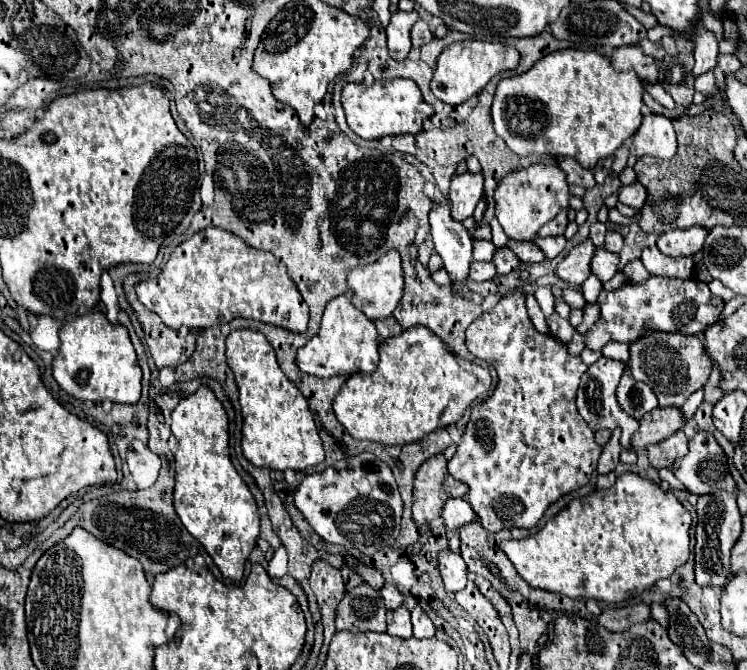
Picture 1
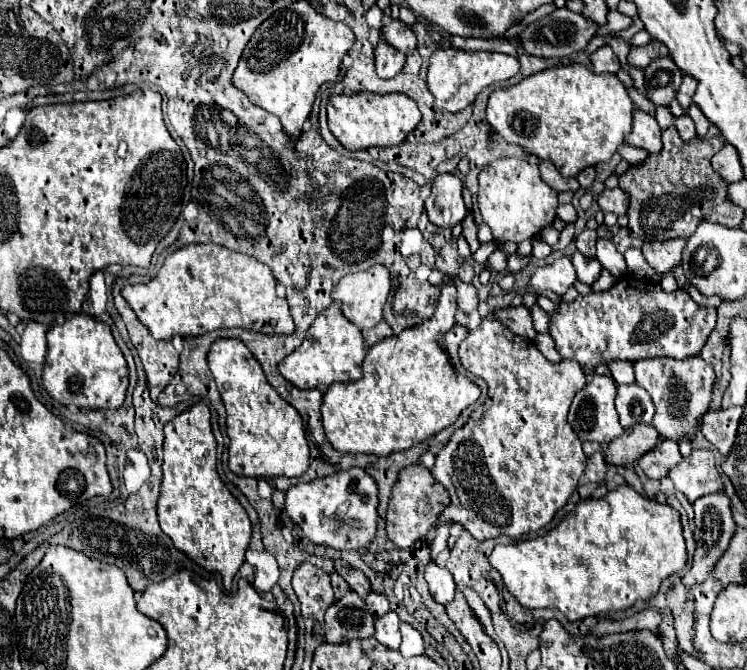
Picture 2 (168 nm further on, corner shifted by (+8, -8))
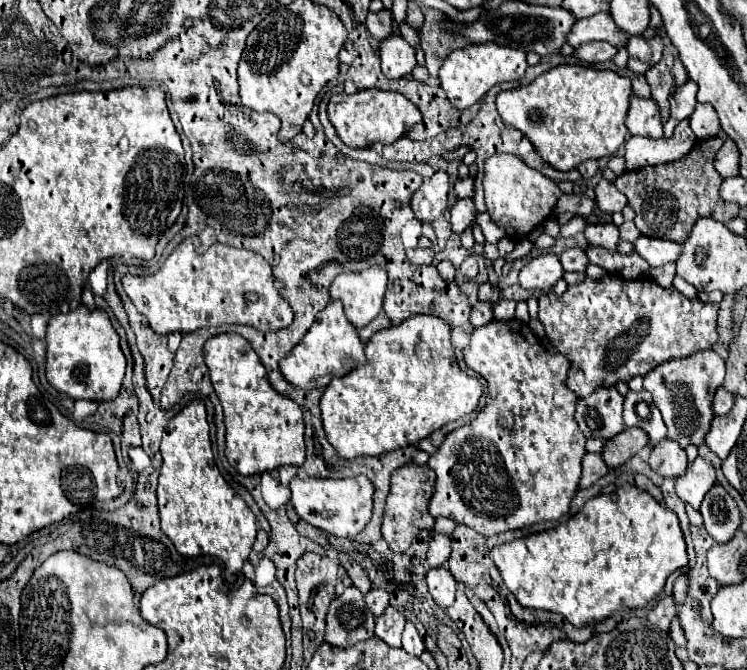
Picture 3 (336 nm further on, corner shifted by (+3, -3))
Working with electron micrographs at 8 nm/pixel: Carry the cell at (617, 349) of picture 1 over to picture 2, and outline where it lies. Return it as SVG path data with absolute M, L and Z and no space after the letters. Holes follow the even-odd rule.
M617 362L617 364L607 364L615 382L617 384L633 384L635 376L633 376L633 364L625 364L625 362Z

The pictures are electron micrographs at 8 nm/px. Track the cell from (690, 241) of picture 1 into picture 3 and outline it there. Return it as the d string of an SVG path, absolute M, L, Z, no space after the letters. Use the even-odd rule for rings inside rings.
M640 235L632 245L634 245L634 251L650 263L650 267L662 267L670 261L676 261L682 251L682 245L678 245L674 241L652 239L652 237L644 237L644 235Z

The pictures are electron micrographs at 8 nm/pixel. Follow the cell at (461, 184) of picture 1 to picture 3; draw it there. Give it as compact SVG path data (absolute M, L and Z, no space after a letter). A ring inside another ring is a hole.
M436 171L430 179L426 179L410 199L410 207L414 207L414 217L422 223L430 223L442 217L448 205L448 189L450 181L444 171Z

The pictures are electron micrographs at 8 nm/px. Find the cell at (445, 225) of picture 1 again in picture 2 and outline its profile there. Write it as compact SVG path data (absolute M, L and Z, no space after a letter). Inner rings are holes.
M445 274L441 298L431 320L371 346L363 360L361 380L329 386L323 396L321 414L325 434L335 450L375 456L407 450L455 424L459 414L479 398L479 386L469 382L463 374L457 374L445 350L437 346L439 334L449 332L455 324L455 300L457 288L453 276Z

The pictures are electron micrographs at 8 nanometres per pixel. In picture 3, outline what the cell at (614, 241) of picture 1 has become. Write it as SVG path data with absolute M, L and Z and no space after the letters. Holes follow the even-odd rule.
M600 223L600 225L588 225L584 229L584 235L590 245L598 245L604 249L614 249L618 243L618 227L614 223Z

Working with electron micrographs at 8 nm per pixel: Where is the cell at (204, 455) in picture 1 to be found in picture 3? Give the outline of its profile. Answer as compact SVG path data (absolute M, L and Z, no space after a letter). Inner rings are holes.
M200 399L192 401L174 419L170 419L160 441L164 463L158 483L158 509L162 531L174 543L178 553L184 557L218 557L224 563L224 579L234 583L252 551L258 525L244 499L236 495L220 475L214 463L208 431L206 405Z

